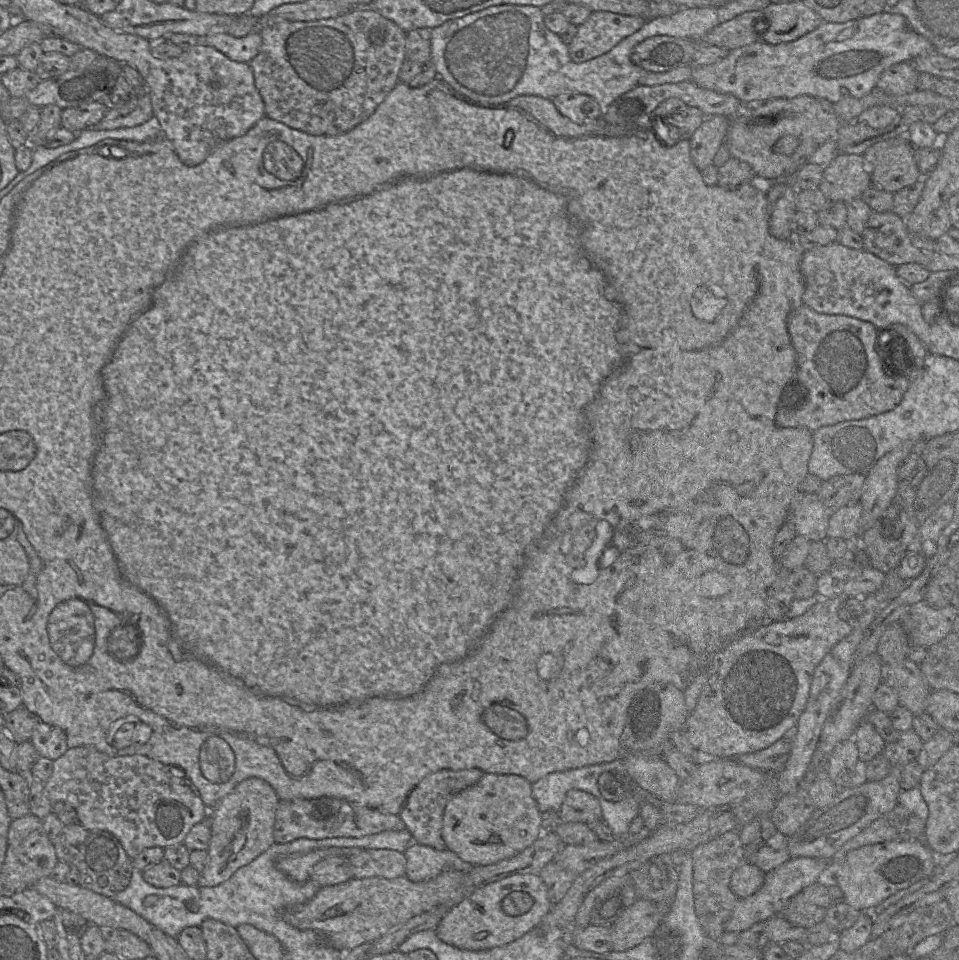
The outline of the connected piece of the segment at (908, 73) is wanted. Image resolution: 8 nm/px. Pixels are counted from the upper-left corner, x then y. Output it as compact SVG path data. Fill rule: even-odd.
M910 62L894 64L884 70L876 83L876 89L890 95L911 93L916 88L919 73Z

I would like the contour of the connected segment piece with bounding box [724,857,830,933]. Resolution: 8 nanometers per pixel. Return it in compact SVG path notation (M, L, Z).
M791 857L777 868L765 873L762 887L753 895L739 898L724 931L740 933L751 926L778 915L787 902L805 887L816 883L819 874L830 861L811 857Z

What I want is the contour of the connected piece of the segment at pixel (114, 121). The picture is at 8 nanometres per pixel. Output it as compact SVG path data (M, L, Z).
M139 91L136 96L124 104L108 109L104 117L95 125L88 127L94 129L111 130L123 127L130 127L141 124L153 116L153 107L149 94L146 91Z

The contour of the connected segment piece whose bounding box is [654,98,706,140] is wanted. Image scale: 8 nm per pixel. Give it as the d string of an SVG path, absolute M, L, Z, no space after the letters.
M669 98L661 102L654 110L654 116L677 127L679 140L689 140L706 117L700 109L686 105L679 98Z

